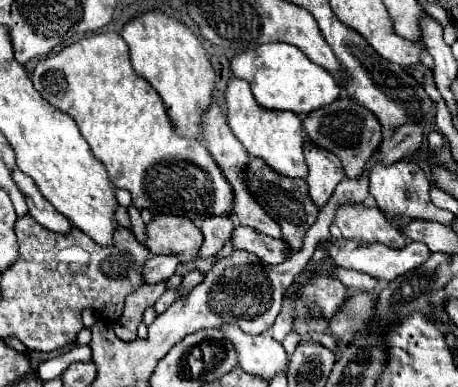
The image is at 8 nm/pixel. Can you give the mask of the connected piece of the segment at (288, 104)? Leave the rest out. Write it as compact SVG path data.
M268 42L256 50L242 52L232 58L232 74L250 82L254 98L260 106L270 110L290 110L294 114L310 114L312 110L334 102L342 88L334 76L322 66L314 64L300 48L288 42Z

